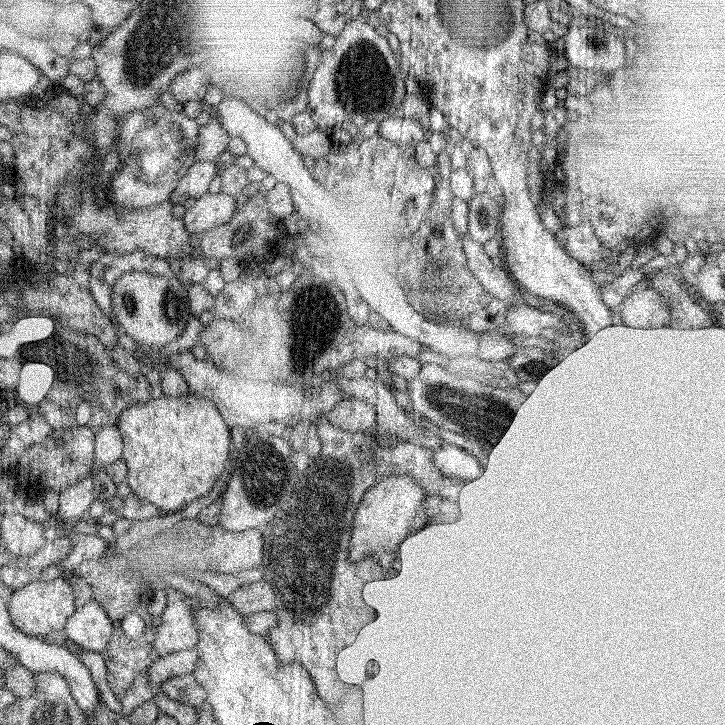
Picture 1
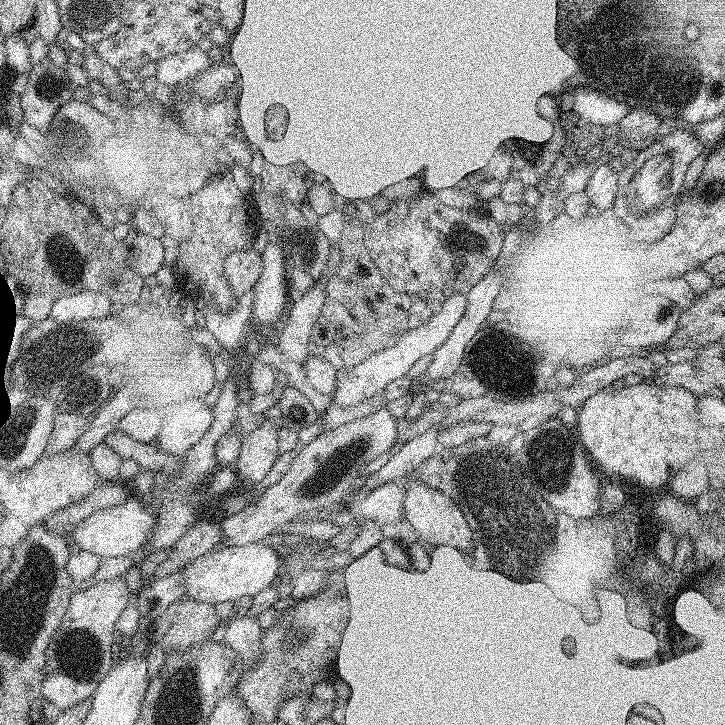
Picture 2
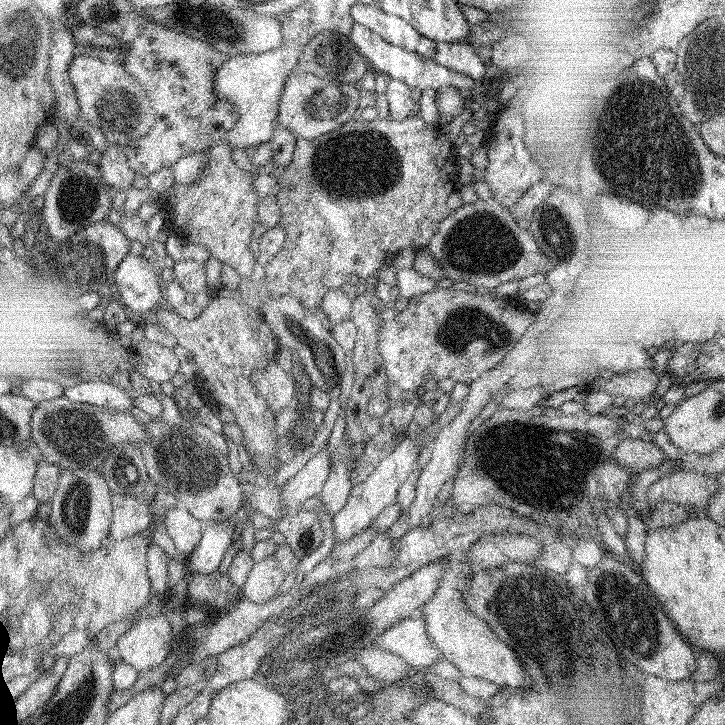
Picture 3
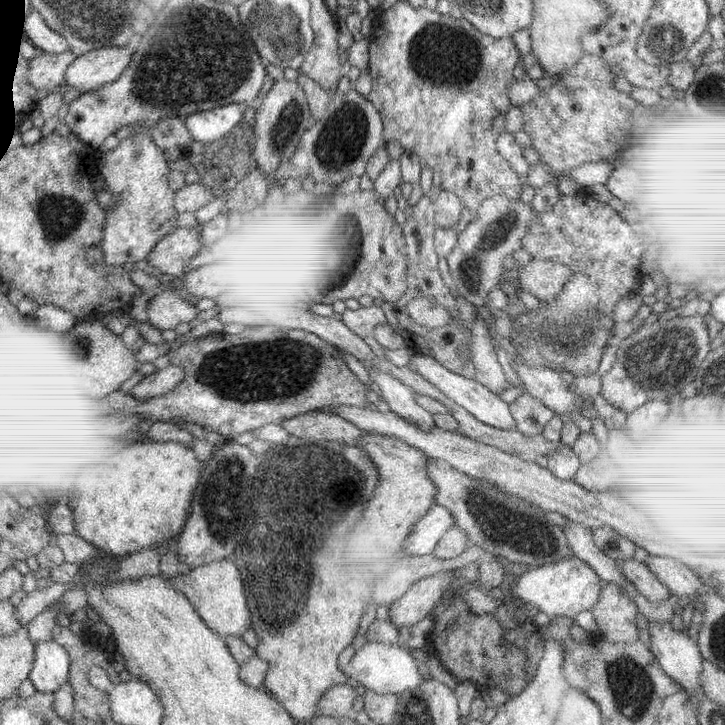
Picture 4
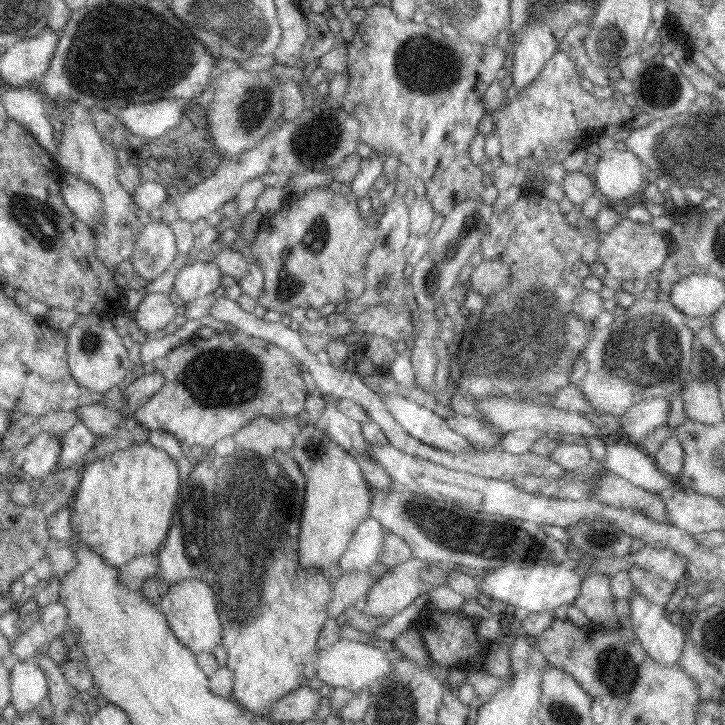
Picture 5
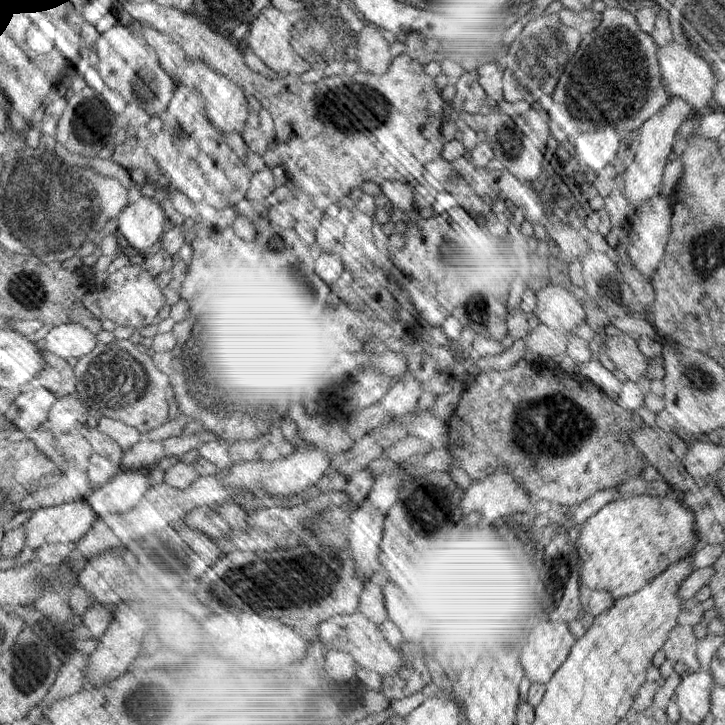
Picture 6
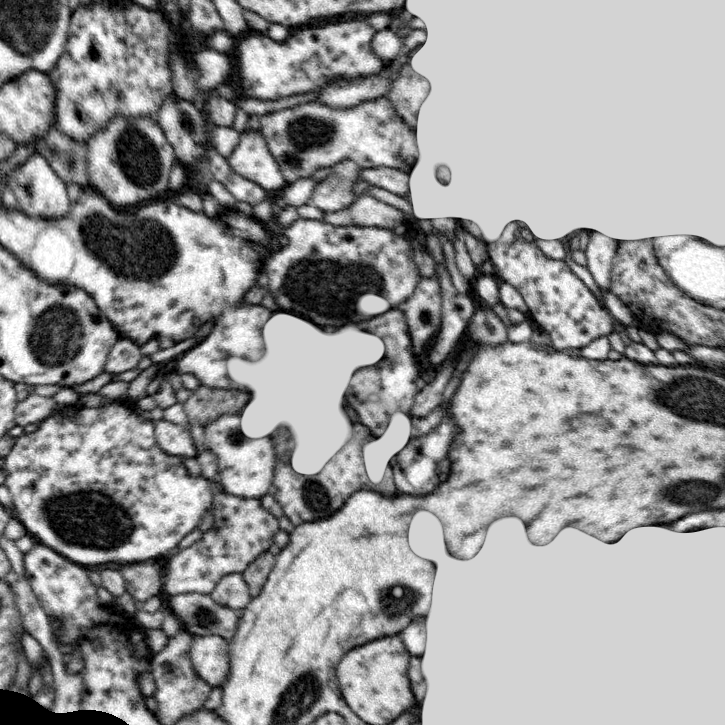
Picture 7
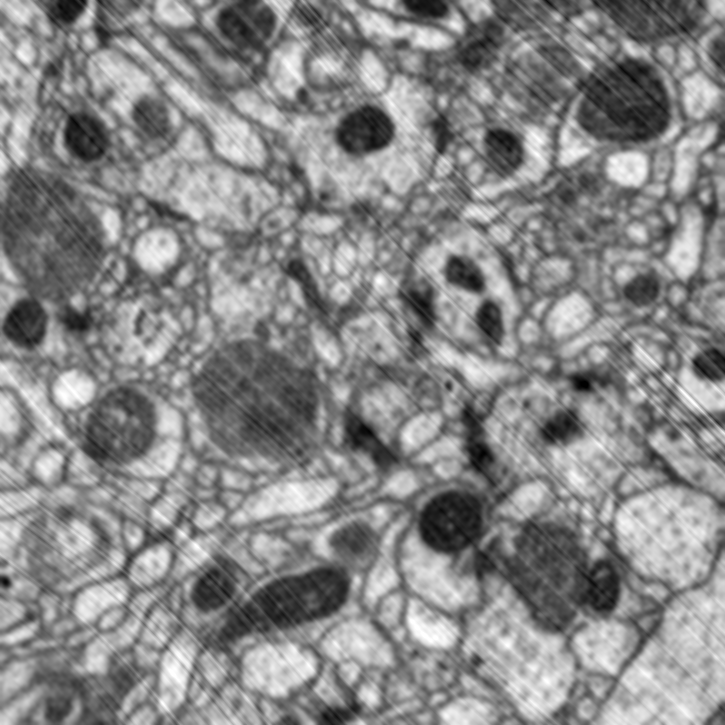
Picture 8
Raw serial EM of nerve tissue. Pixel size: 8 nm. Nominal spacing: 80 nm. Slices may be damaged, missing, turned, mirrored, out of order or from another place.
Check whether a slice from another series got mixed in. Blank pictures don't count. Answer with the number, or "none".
7

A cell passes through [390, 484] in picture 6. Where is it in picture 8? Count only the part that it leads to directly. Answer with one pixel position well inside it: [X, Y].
[382, 578]

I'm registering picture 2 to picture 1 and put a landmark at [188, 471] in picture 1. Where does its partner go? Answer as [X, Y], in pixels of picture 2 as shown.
[627, 443]

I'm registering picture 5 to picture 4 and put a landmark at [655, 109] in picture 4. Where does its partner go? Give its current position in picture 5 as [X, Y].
[603, 105]

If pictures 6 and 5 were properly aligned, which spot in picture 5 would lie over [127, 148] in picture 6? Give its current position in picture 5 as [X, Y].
[625, 107]

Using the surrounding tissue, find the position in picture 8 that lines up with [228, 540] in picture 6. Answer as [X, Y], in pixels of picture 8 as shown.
[254, 567]

